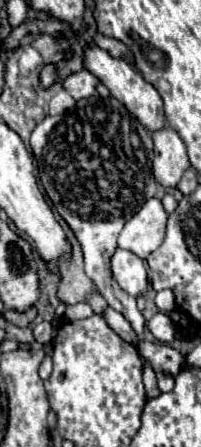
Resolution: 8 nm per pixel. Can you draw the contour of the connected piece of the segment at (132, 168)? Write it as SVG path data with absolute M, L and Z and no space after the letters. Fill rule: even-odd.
M92 95L88 99L80 99L74 109L62 115L48 115L42 123L36 125L30 137L32 153L38 161L40 181L52 199L60 217L70 225L76 239L80 241L84 253L84 271L96 283L98 293L108 301L112 309L122 313L132 329L142 337L144 317L136 307L136 299L120 289L110 271L110 257L116 251L116 239L124 227L124 223L156 193L156 181L152 175L152 135L150 131L128 113L128 109L114 97L102 99L100 95Z

